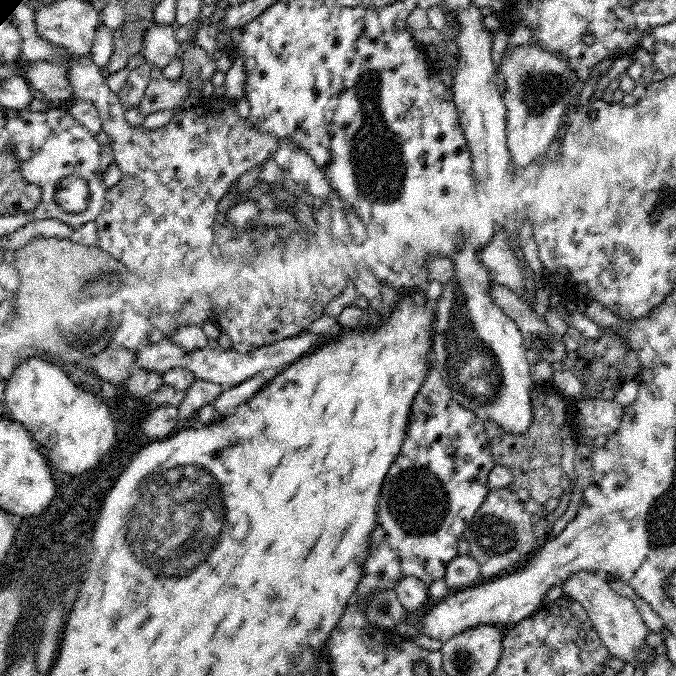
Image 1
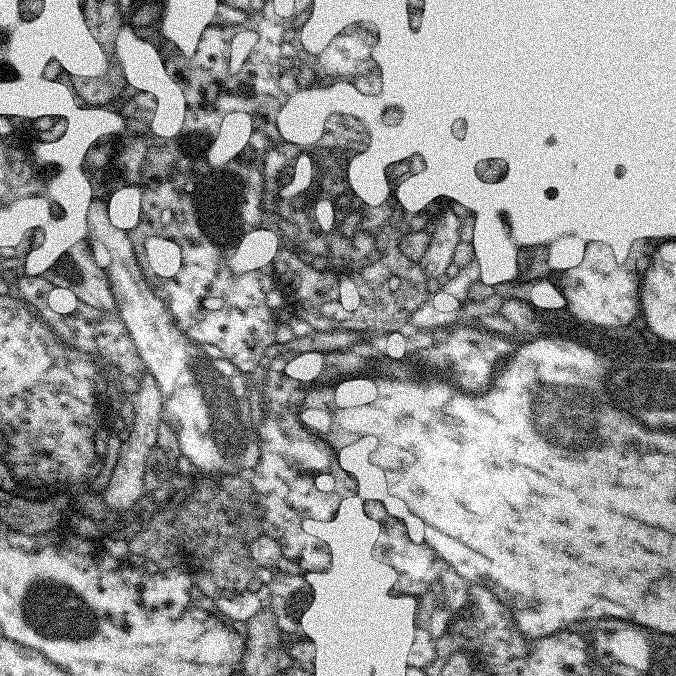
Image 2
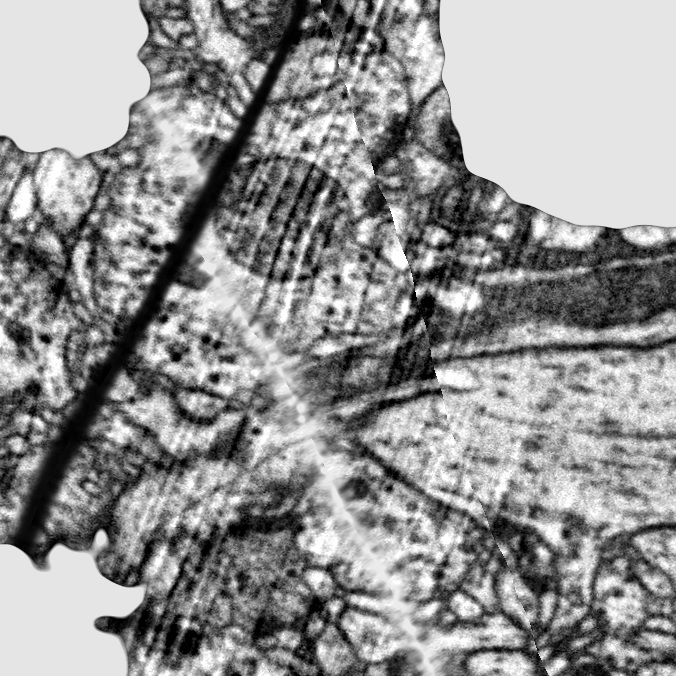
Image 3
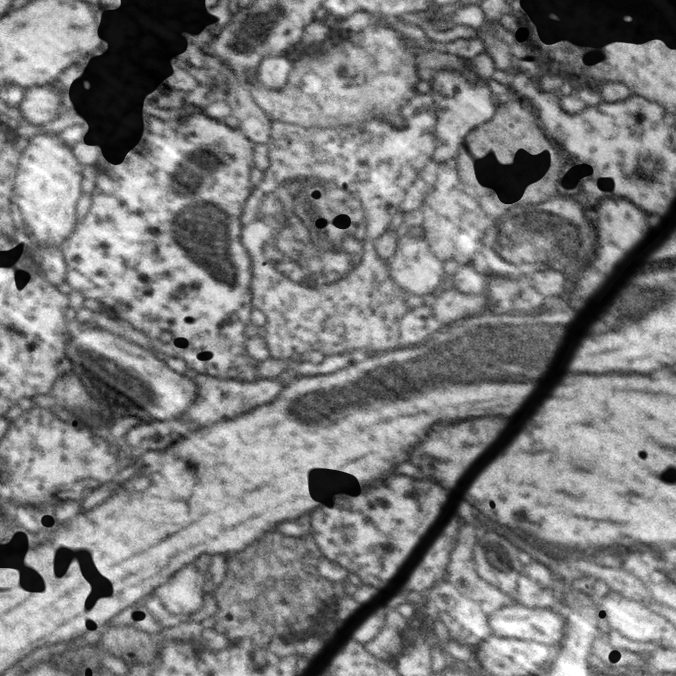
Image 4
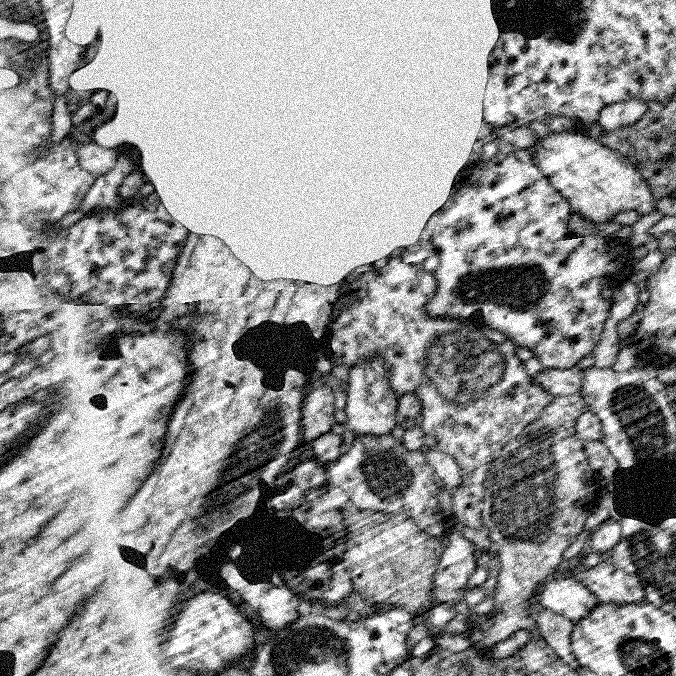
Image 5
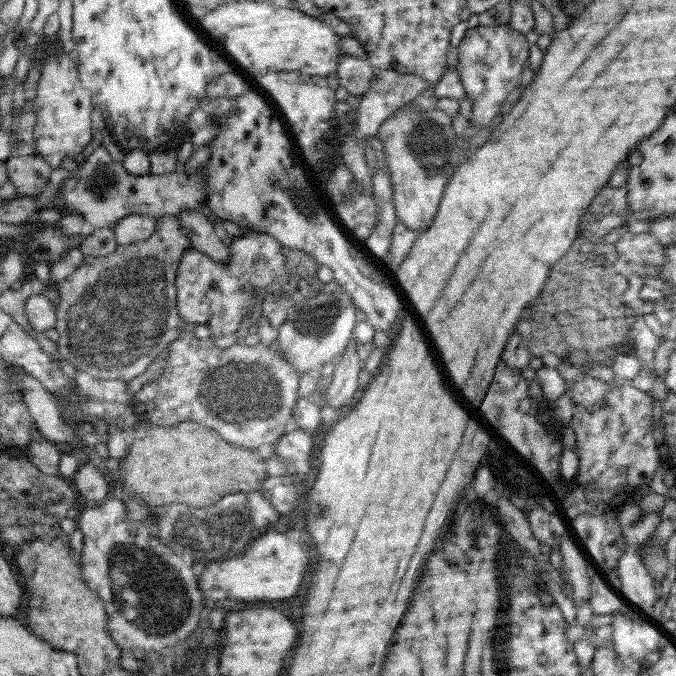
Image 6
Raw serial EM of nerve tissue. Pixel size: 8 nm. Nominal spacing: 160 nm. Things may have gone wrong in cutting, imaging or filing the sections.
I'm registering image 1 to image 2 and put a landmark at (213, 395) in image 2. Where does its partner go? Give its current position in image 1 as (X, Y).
(465, 321)

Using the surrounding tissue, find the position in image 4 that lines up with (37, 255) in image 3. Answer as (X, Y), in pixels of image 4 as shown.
(21, 231)

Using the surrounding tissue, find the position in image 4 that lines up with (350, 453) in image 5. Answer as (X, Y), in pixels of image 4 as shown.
(453, 272)

